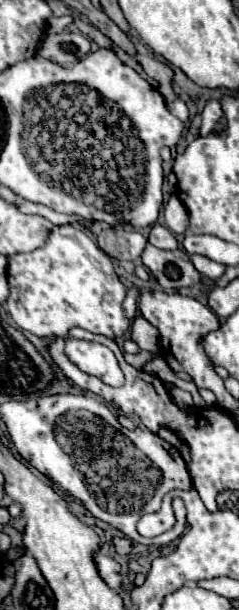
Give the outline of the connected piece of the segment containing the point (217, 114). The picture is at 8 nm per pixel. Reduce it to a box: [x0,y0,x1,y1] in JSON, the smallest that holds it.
[201,99,223,135]

